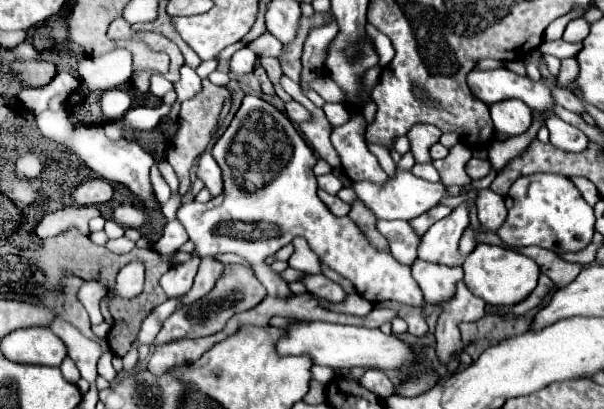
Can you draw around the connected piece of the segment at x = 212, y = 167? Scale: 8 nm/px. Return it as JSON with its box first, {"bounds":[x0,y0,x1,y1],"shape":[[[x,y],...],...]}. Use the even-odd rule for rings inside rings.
{"bounds":[197,151,223,197],"shape":[[[205,151],[199,159],[199,167],[197,167],[197,177],[203,179],[205,187],[211,191],[213,197],[221,195],[223,191],[223,177],[221,177],[221,167],[217,165],[217,161],[213,159],[213,155],[209,151]]]}

